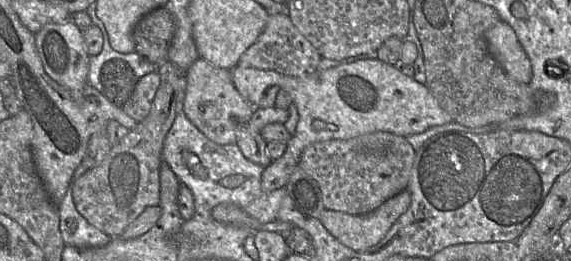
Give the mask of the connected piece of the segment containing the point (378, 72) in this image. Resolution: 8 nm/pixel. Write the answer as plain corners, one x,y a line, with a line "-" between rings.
377,58
341,64
315,71
306,77
292,77
273,70
239,65
230,72
234,86
251,106
258,107
265,90
278,86
291,96
298,110
296,131
287,143
284,154
273,160
262,173
261,189
266,193
285,187
303,151
312,143
347,140
377,131
407,137
453,121
424,84
402,74
397,65
386,64

